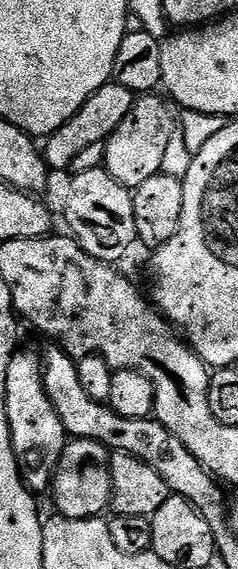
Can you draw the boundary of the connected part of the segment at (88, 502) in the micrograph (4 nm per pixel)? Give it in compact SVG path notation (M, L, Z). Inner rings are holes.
M76 437L68 440L49 490L49 497L55 500L54 512L58 516L69 519L89 519L103 517L108 512L113 491L111 454L112 450L93 439Z

